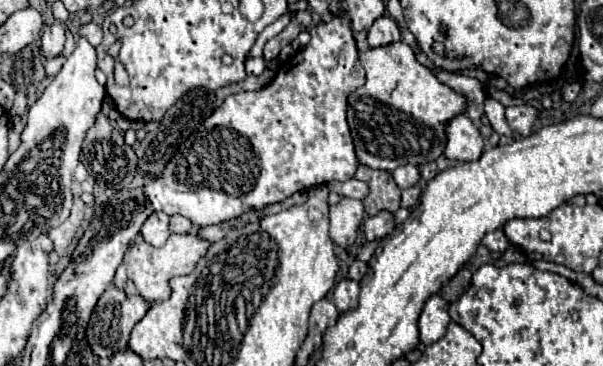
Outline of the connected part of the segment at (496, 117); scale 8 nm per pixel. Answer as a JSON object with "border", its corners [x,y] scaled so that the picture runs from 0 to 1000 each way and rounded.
{"border":[[[806,268],[806,284],[803,284],[803,306],[806,306],[806,322],[813,328],[813,344],[829,366],[829,372],[846,372],[846,377],[862,377],[842,339],[839,339],[839,322],[836,322],[836,290],[829,279],[823,279],[819,268]]]}

